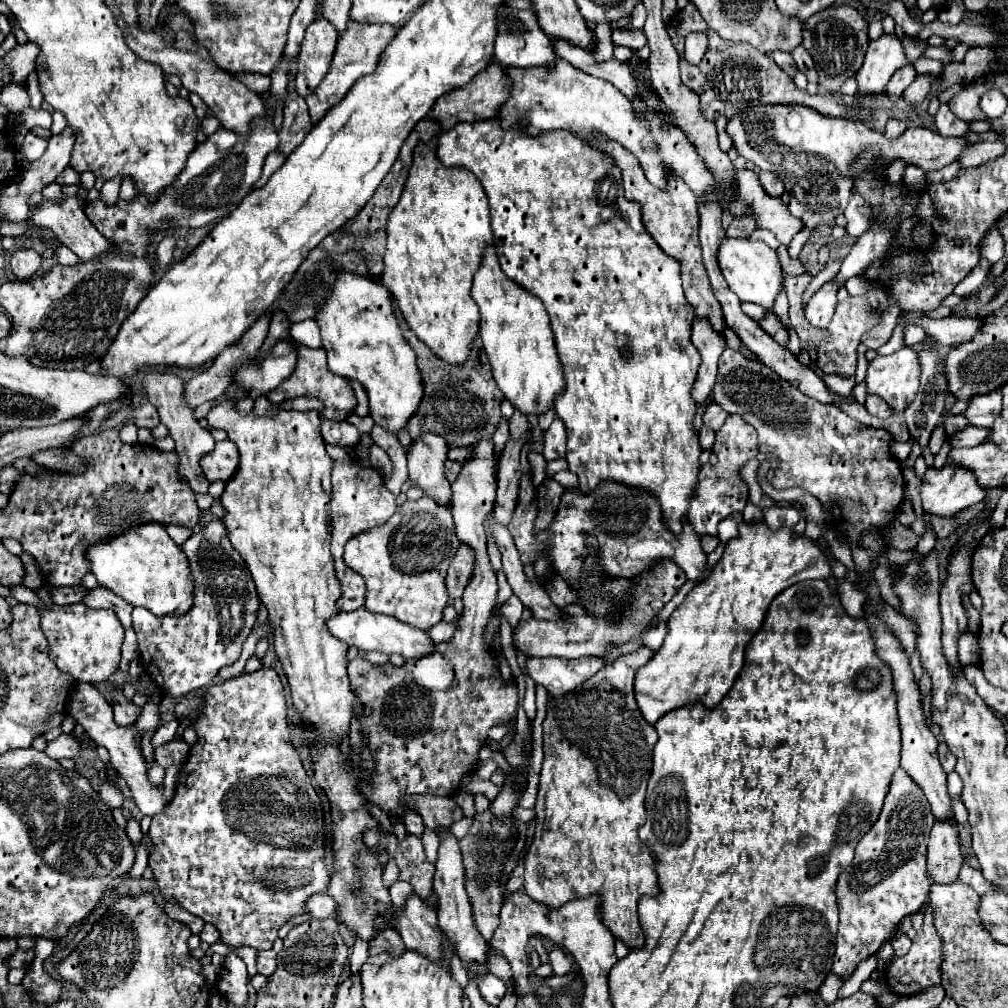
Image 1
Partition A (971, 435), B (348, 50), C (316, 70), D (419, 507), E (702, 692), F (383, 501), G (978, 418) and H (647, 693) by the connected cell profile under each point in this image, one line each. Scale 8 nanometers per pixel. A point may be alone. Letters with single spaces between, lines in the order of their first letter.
A
B
C
D
E H
F
G

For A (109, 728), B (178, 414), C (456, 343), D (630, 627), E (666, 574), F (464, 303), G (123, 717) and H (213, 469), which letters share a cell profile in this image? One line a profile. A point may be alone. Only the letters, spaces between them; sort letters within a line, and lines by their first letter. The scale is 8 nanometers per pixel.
A
B
C F
D E
G
H

